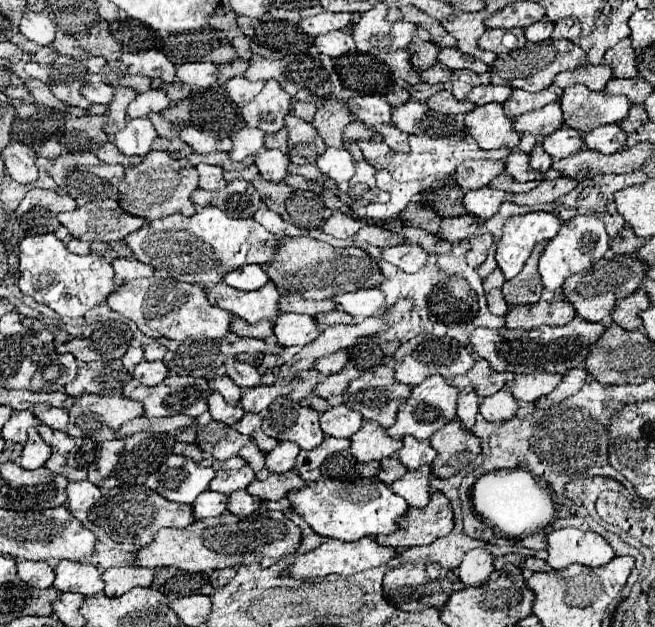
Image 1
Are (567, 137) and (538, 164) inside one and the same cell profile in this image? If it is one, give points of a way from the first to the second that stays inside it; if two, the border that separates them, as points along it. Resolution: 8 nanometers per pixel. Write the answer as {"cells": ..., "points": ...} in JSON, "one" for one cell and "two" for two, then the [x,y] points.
{"cells":"two","points":[[541,139],[544,151],[548,153],[548,155],[551,155],[554,158],[554,160]]}

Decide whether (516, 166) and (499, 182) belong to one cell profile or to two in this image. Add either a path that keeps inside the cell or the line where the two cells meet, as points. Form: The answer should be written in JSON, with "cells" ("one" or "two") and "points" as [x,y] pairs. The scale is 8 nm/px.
{"cells":"two","points":[[504,173],[509,173],[511,176],[513,176],[513,178],[515,178],[515,180],[518,180],[519,182],[528,182],[533,180],[539,181]]}

